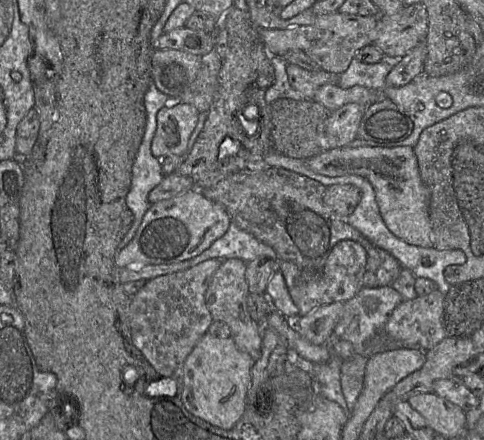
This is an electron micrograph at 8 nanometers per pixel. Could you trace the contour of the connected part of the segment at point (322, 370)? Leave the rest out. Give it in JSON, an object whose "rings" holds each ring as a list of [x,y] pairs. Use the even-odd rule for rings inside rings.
{"rings":[[[290,354],[290,364],[310,372],[317,393],[336,402],[348,412],[348,406],[341,388],[341,360],[331,359],[326,363],[315,363],[316,365],[312,366],[303,359]]]}

